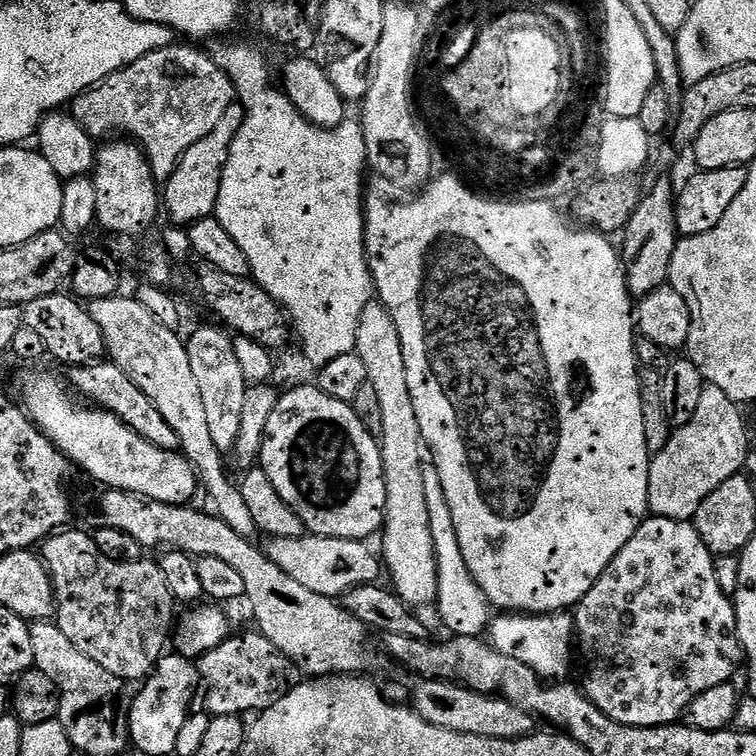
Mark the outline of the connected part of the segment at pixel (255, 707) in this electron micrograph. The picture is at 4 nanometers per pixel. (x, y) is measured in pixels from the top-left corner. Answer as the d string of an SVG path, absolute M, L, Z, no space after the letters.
M259 631L229 635L214 650L195 661L199 687L204 688L204 704L212 716L243 717L244 712L259 714L281 700L290 687L290 662Z

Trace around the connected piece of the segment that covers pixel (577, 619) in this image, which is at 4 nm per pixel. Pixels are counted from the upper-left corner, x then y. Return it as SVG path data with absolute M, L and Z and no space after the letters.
M649 515L638 526L634 538L618 550L618 554L606 566L606 570L590 586L590 590L581 598L580 603L574 609L574 640L578 645L578 656L584 659L584 680L582 687L585 694L614 722L634 726L635 728L663 728L665 724L677 723L687 713L689 706L700 694L706 694L706 690L714 690L714 686L722 686L733 679L739 668L742 668L742 649L740 647L740 635L736 633L736 606L733 597L727 596L718 586L718 574L716 562L712 551L702 542L698 530L691 520L675 520L665 516Z

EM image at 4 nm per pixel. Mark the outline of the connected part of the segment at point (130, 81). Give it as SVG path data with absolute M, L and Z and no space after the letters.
M173 42L168 48L154 50L138 58L133 64L119 68L100 84L95 84L76 97L70 105L70 114L93 138L112 138L117 134L127 134L140 145L157 181L167 182L174 170L178 170L178 162L182 162L186 150L190 150L194 142L206 138L206 134L210 134L210 130L218 126L222 114L226 114L226 109L236 100L236 88L232 85L231 78L212 61L207 51L200 49L199 52L196 48L199 47L188 42Z

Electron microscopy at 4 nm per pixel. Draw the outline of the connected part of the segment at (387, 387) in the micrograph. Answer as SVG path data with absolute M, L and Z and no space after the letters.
M372 299L366 310L362 310L362 318L358 318L355 352L366 366L366 378L378 393L379 405L382 409L382 434L378 438L386 478L382 564L386 569L386 576L392 579L390 581L392 591L400 597L402 603L407 606L415 606L414 604L432 606L436 603L436 543L430 526L430 510L426 506L425 465L420 464L422 441L418 414L414 414L414 398L410 398L410 385L406 382L406 362L402 358L402 338L398 338L398 326L394 318L390 318L390 310L386 310L386 306L380 303L379 299Z

